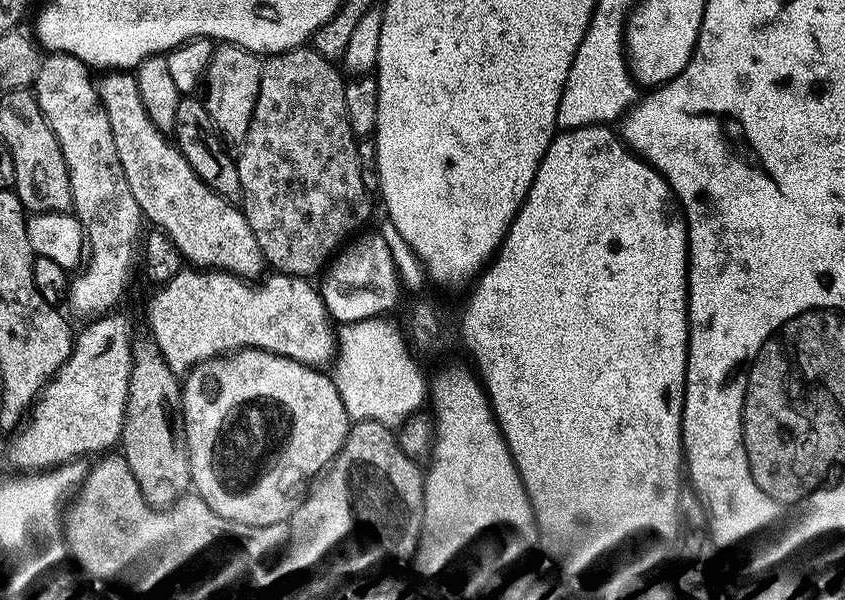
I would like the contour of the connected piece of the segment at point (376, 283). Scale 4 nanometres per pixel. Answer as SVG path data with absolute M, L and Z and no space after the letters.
M379 231L359 232L327 261L322 272L324 300L332 311L331 315L341 320L361 320L364 316L371 316L377 310L383 309L386 304L384 291L394 284L392 263Z

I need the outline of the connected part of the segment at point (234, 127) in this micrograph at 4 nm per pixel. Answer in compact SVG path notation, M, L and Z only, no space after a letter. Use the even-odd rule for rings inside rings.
M220 42L213 47L212 57L208 63L206 73L206 88L208 84L208 93L203 93L202 99L206 110L210 114L210 122L214 122L216 133L220 135L221 140L224 141L229 149L239 149L246 138L246 126L250 126L250 114L254 114L254 106L256 105L261 67L261 57L242 50L236 44Z

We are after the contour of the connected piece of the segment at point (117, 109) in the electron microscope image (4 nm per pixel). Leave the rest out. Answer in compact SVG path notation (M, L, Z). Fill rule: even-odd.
M112 70L107 74L99 77L98 87L100 89L100 101L104 104L106 114L110 118L110 130L114 130L114 146L118 146L118 162L122 162L122 170L126 174L126 182L130 182L130 194L134 194L134 202L138 202L143 219L149 220L149 225L162 228L166 234L170 234L170 238L174 242L174 246L178 246L180 255L191 267L201 270L215 270L218 272L228 272L233 278L237 279L242 286L256 286L264 275L269 275L270 265L266 254L262 250L262 242L258 242L258 238L254 234L254 230L250 230L250 222L244 216L241 209L236 208L232 201L222 198L218 194L214 194L214 190L210 190L210 186L206 186L206 182L202 182L202 178L198 178L198 174L194 174L194 170L190 166L190 162L186 162L186 158L176 147L175 143L165 133L158 130L158 126L154 126L154 122L150 122L150 114L146 114L146 106L142 106L142 94L138 94L138 82L135 75L129 74L124 70Z

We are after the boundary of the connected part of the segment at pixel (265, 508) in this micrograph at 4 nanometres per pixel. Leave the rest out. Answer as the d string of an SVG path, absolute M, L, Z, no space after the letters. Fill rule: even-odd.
M239 344L234 351L226 356L216 356L212 360L205 360L204 363L197 364L191 372L183 377L178 408L182 413L184 445L188 451L190 474L192 475L191 487L194 489L195 495L201 496L206 502L206 506L210 506L210 510L222 514L222 518L230 518L247 524L264 524L267 520L281 519L294 503L292 487L295 484L307 485L308 481L316 475L318 469L324 465L326 458L334 450L340 436L343 435L346 417L338 402L338 394L334 394L330 382L319 367L316 369L303 360L305 360L303 357L283 350L269 349L261 345ZM240 420L256 425L253 428L243 428L240 425Z

